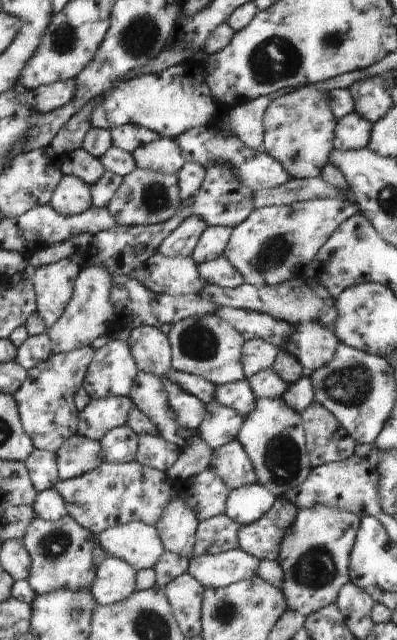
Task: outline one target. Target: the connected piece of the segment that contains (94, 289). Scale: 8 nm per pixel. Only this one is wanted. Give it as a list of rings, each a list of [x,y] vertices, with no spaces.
[[[89,265],[80,270],[64,313],[52,327],[47,328],[53,354],[68,353],[84,346],[96,346],[97,339],[106,334],[108,323],[114,315],[113,305],[110,303],[111,283],[112,276],[101,265]]]

